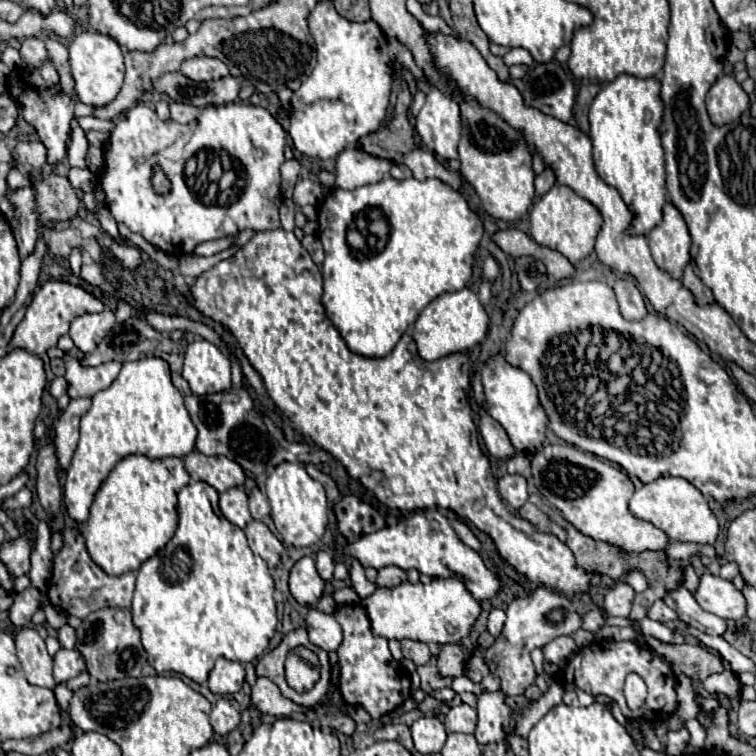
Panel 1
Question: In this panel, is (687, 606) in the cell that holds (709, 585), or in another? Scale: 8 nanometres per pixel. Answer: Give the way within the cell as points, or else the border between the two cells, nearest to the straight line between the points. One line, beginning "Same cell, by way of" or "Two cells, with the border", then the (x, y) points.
Two cells, with the border (694, 595), (698, 604), (706, 612), (711, 612), (726, 621)

